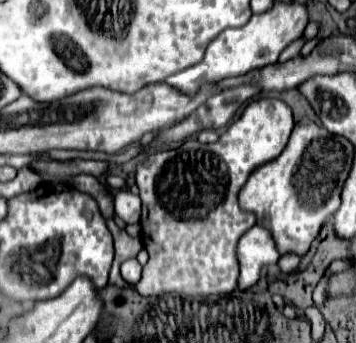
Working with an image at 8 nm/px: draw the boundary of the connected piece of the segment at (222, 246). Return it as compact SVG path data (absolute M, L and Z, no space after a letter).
M261 98L259 102L251 102L241 118L237 118L235 122L231 122L227 126L227 130L221 134L219 142L215 144L201 144L197 142L195 138L189 138L181 144L181 148L177 150L165 150L165 152L155 152L155 154L149 154L145 156L139 164L137 164L137 170L135 170L135 178L137 178L137 186L139 186L139 196L141 196L141 202L143 202L143 214L141 214L141 240L143 240L143 246L147 246L147 252L149 252L149 262L143 266L143 278L135 284L135 290L141 294L141 296L159 296L159 294L165 294L165 292L177 292L181 296L211 296L211 294L231 294L233 290L239 288L239 264L235 262L235 246L237 246L237 240L251 228L257 224L257 218L253 212L247 212L239 206L239 192L241 188L245 186L245 182L249 180L249 176L263 164L267 164L269 160L277 158L283 148L287 146L289 142L289 136L291 136L291 130L293 130L293 116L291 116L291 110L285 102L277 100L277 98Z

